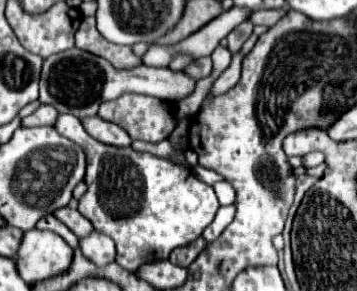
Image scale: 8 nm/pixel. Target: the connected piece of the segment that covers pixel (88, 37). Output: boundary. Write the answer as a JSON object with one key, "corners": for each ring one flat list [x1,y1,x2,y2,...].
{"corners":[[86,17,78,31,76,31,76,47,84,49,88,53,94,53,98,57,108,59,112,65,116,61,126,61,126,49,132,47,124,47,124,45,114,45,110,41,106,41,98,31,96,31,96,19,94,17]]}

